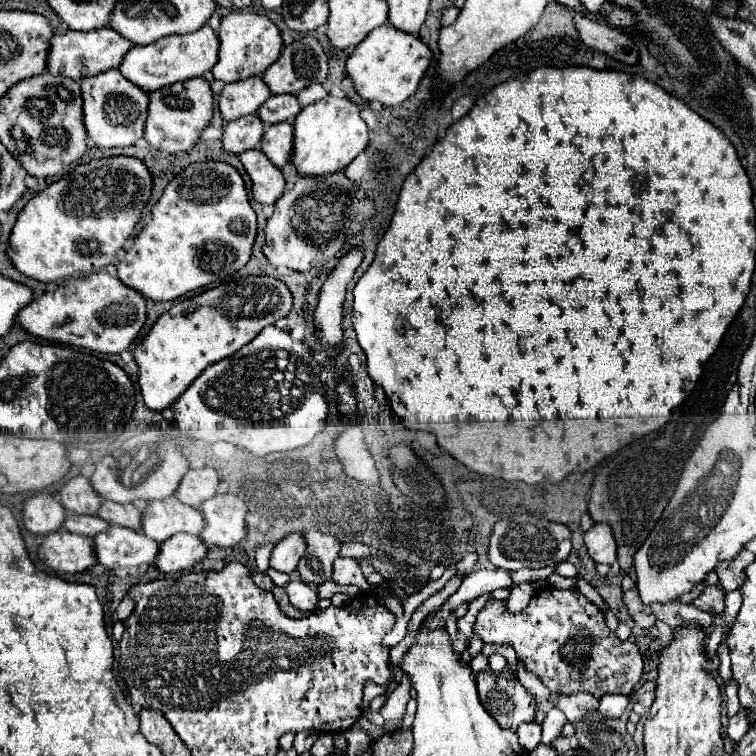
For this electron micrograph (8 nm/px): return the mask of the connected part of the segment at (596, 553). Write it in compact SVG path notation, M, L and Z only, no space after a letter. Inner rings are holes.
M594 525L590 531L584 535L588 555L596 563L606 563L612 565L616 561L616 541L612 535L612 529L608 525Z

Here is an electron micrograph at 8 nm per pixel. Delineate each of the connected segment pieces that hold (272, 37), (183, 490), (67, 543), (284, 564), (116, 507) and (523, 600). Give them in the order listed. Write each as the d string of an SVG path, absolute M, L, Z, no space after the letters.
M244 11L228 13L226 17L222 17L218 37L220 37L220 53L212 73L216 79L222 79L224 83L234 83L240 79L248 79L252 75L262 75L280 57L280 51L284 47L280 29L266 15L260 13L244 13Z
M212 467L192 469L180 481L176 497L186 505L198 507L202 501L206 501L218 493L218 485L220 485L220 477L218 477L216 469L212 469Z
M64 529L46 535L38 555L56 573L84 573L98 563L94 555L94 539Z
M292 533L284 537L278 545L274 545L274 551L270 555L270 567L282 573L292 573L304 551L306 551L304 537L300 533Z
M104 501L100 511L98 511L98 517L108 521L110 525L120 525L120 527L140 531L142 529L144 507L146 507L146 503L120 505L120 503L114 503L114 501Z
M522 583L522 585L516 585L508 597L508 607L510 611L520 611L528 605L530 597L534 595L534 591L538 591L532 583Z

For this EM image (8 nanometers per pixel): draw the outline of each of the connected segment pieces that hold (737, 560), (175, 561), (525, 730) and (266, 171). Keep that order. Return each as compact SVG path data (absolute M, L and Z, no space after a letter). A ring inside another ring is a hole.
M742 549L736 557L726 559L724 563L716 565L716 573L720 579L720 585L724 587L724 591L734 591L740 585L740 579L744 579L744 567L748 563L752 563L754 553Z
M176 533L168 541L160 543L160 555L156 557L156 567L162 573L174 573L192 569L202 559L208 557L208 547L196 535Z
M524 723L524 725L520 725L518 727L518 741L520 741L520 745L524 747L524 749L528 749L528 751L532 751L538 743L540 743L540 735L542 735L542 731L540 731L540 725L538 723Z
M260 149L240 153L240 161L252 179L254 199L262 205L274 205L286 187L284 173Z

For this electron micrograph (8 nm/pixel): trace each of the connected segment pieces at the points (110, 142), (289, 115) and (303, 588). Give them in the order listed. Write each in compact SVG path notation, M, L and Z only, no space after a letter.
M118 69L104 71L92 79L82 81L84 99L84 125L92 143L100 149L130 147L144 137L144 125L148 117L148 93L128 81Z
M272 95L260 109L258 115L266 125L282 123L282 121L292 121L300 113L300 103L296 95Z
M290 581L286 587L286 593L290 597L290 603L304 613L314 611L318 605L318 593L304 581Z

